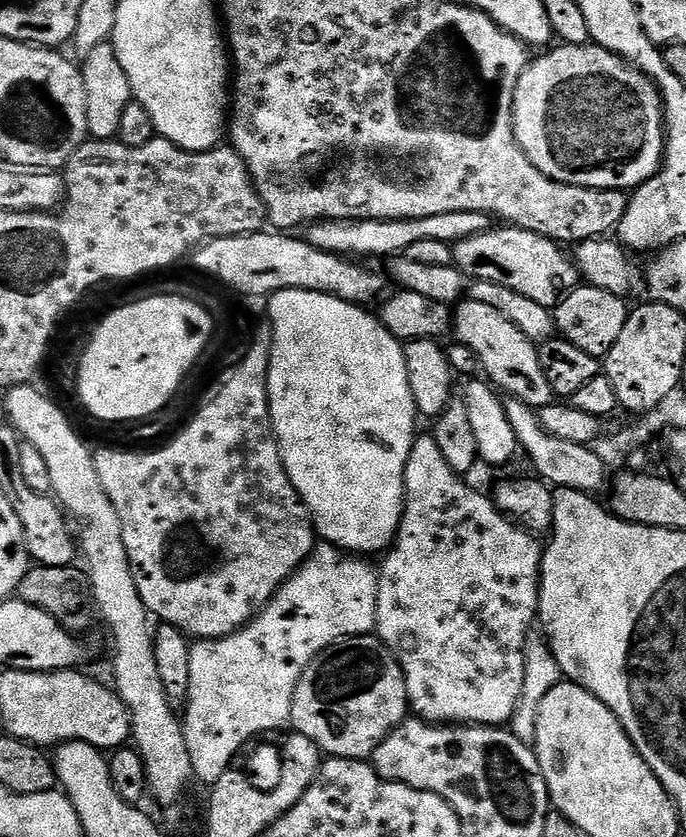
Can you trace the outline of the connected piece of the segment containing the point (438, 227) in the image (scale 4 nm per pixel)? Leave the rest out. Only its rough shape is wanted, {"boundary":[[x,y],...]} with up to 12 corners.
{"boundary":[[486,214],[322,220],[306,239],[335,256],[396,258],[422,238],[455,246]]}

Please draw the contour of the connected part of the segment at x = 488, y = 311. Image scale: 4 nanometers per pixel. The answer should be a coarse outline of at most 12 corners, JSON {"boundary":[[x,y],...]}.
{"boundary":[[471,298],[454,308],[454,340],[505,397],[553,403],[539,347]]}

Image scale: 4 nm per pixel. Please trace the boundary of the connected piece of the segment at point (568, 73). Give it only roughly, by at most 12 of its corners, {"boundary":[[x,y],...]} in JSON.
{"boundary":[[598,44],[520,75],[518,146],[583,188],[656,176],[660,89]]}

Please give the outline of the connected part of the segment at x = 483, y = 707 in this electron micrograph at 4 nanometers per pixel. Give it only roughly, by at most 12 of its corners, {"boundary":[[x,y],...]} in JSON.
{"boundary":[[412,441],[376,632],[430,724],[504,726],[542,544]]}

